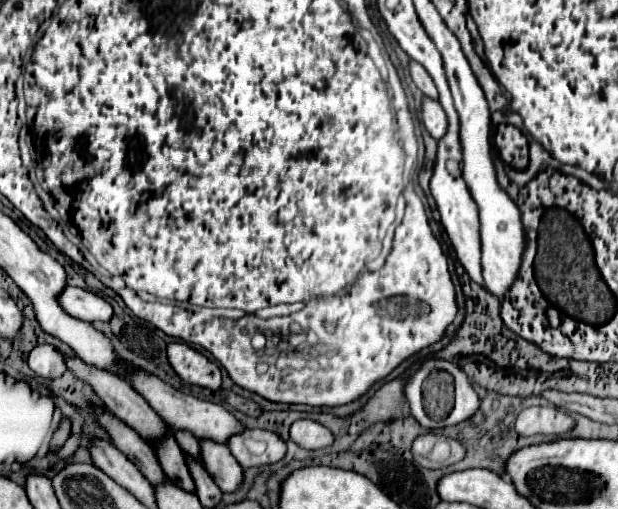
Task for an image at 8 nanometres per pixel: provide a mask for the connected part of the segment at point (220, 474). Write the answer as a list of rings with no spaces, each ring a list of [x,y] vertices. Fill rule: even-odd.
[[[203,440],[201,448],[203,448],[205,470],[211,474],[215,484],[223,492],[237,492],[243,484],[245,474],[243,474],[243,468],[239,466],[239,462],[235,460],[235,456],[231,454],[231,450],[227,450],[227,446],[211,442],[211,440]]]

